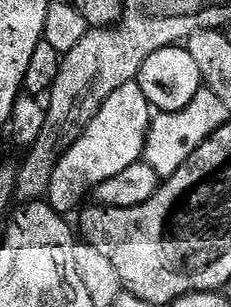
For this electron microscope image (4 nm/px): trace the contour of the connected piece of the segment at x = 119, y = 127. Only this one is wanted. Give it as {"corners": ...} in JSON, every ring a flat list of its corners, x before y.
{"corners":[[136,81,117,88,117,92,113,92,113,96,101,104,99,111,83,129,83,134,66,152,60,154,59,163,53,168,47,185,46,205,52,206,61,215,70,215,70,210,74,211,84,201,82,198,86,194,88,197,96,186,140,161,152,117,153,107,145,100]]}

